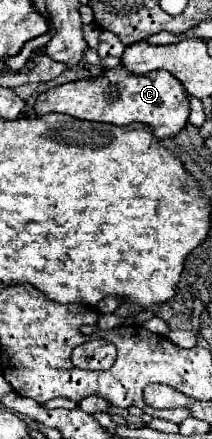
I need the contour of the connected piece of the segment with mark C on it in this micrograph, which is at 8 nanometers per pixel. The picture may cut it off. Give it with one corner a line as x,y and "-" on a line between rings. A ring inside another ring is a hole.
124,66
102,72
98,78
84,78
76,82
60,84
52,90
42,92
34,104
36,116
50,112
68,114
78,120
110,122
118,126
128,126
132,122
146,122
152,126
158,138
176,136
188,124
188,94
184,86
164,70
154,70
148,74
134,74
124,70

